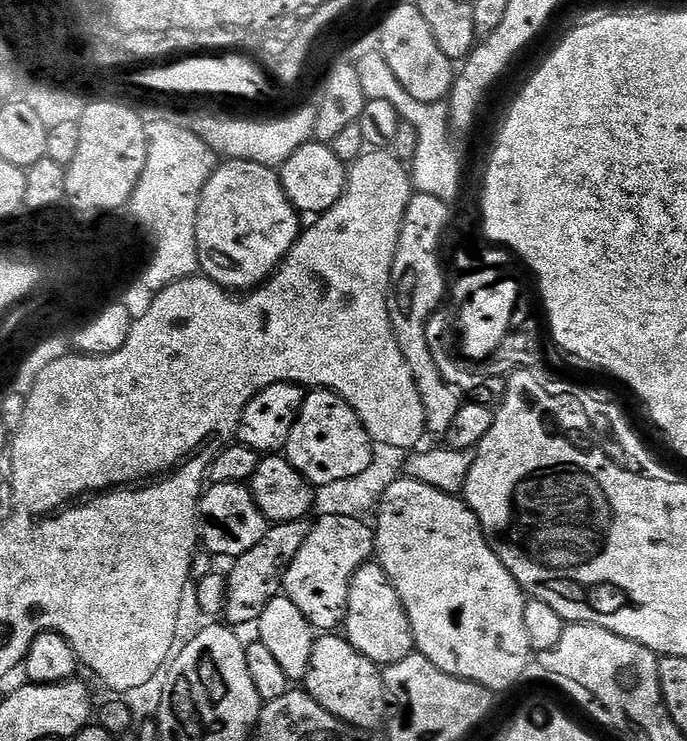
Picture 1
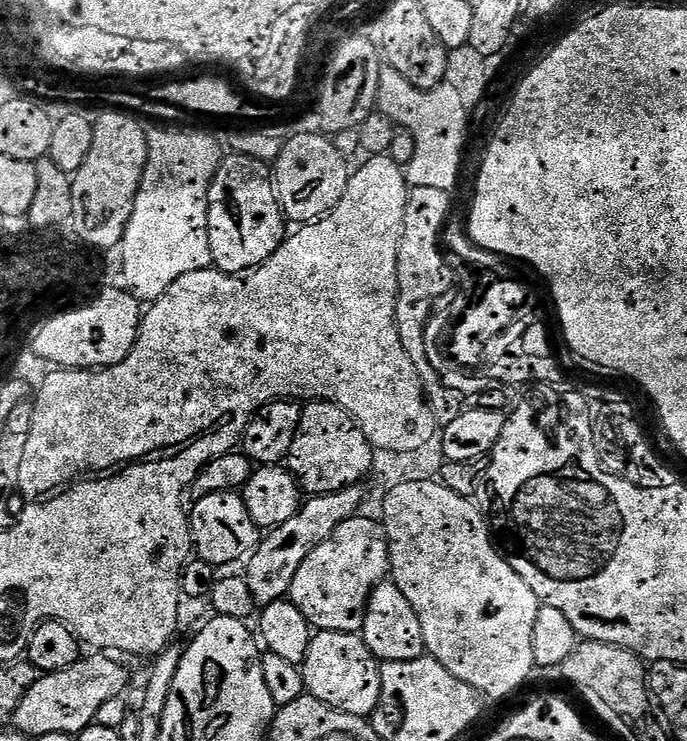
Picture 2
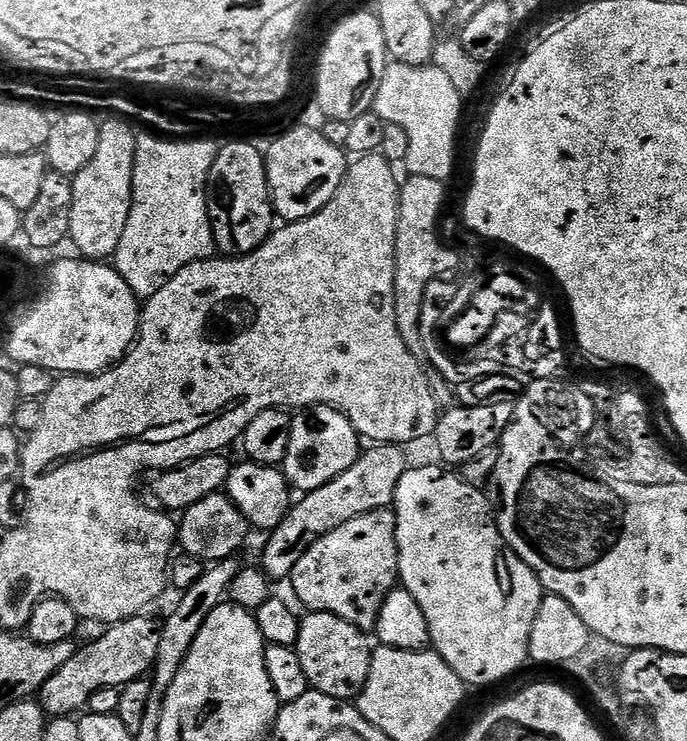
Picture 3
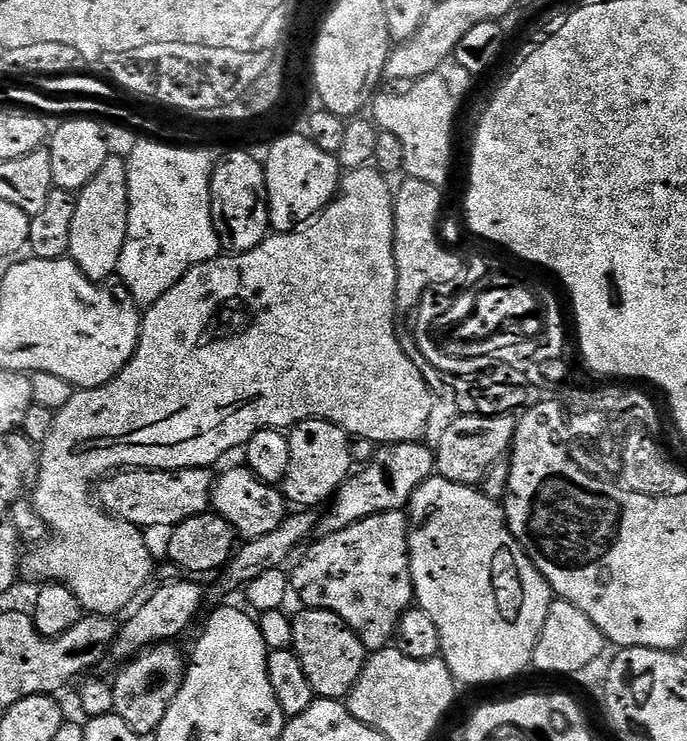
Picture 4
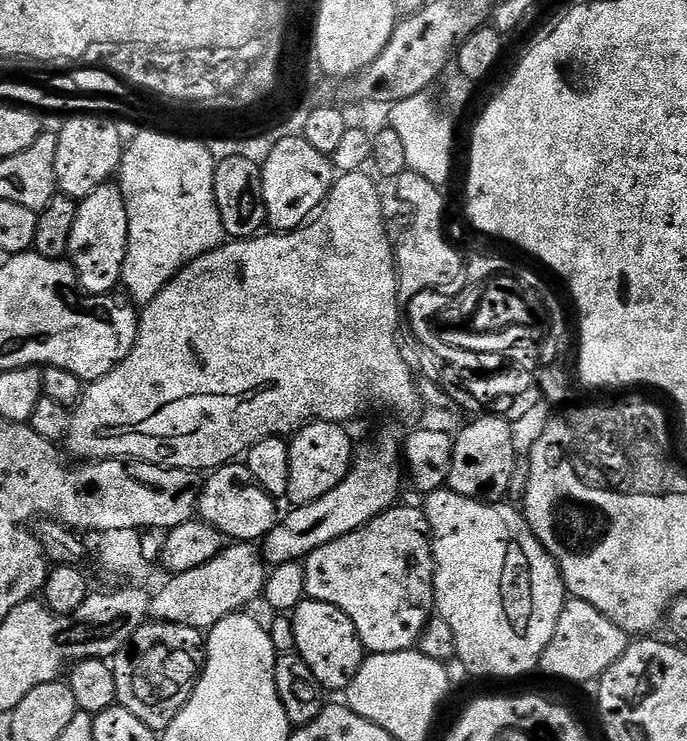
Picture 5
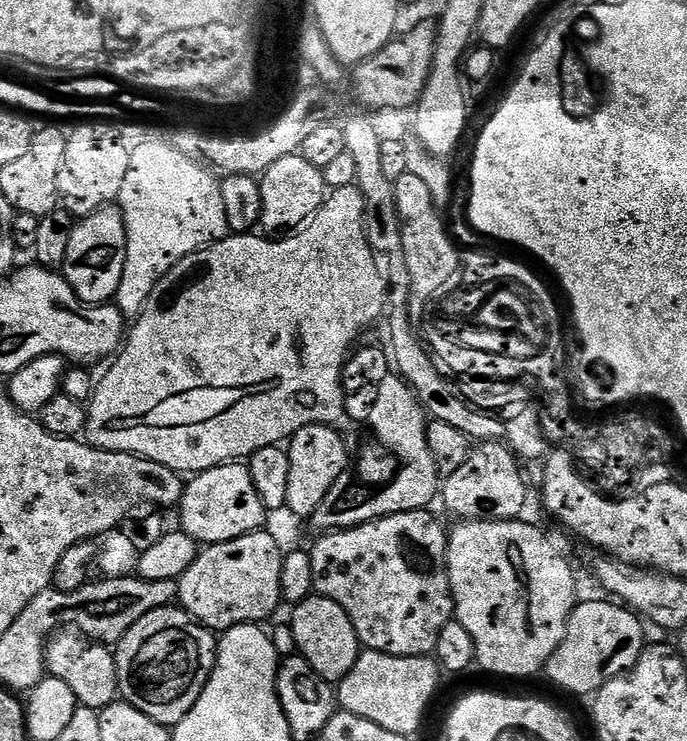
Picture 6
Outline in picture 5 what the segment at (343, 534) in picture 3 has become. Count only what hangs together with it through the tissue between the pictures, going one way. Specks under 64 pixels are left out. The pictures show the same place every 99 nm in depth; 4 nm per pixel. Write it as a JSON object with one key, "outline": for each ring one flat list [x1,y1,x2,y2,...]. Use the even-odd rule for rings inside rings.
{"outline":[[400,507,389,508,366,526,314,550,303,561,305,597,326,602,330,606,338,606,338,610,342,610,342,614,346,614,346,618,354,622,354,630,358,630,358,638,368,654,394,654,415,649,419,645,422,630,434,616,434,565,428,520,419,507]]}

